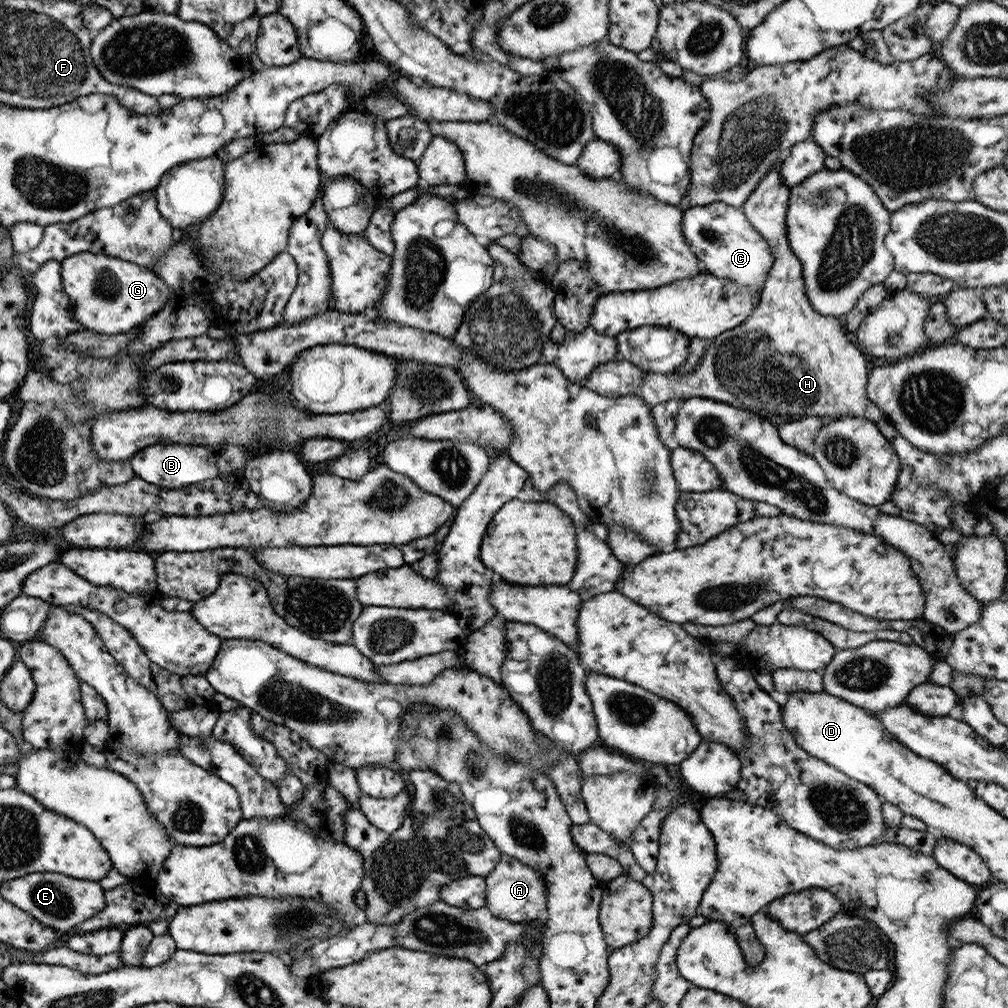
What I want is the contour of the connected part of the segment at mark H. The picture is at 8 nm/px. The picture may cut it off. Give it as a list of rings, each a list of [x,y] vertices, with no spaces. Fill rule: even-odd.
[[[775,164],[741,206],[771,252],[771,267],[760,290],[759,304],[739,326],[712,339],[690,374],[642,372],[637,394],[647,407],[668,399],[707,397],[752,412],[775,428],[809,416],[861,417],[873,423],[884,420],[883,412],[866,396],[866,356],[847,339],[840,317],[824,317],[807,299],[801,263],[785,237],[789,190]]]

